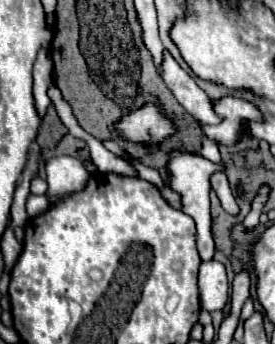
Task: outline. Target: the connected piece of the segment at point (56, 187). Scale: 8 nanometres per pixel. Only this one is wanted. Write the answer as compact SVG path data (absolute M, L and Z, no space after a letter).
M71 156L51 158L47 160L45 168L49 170L49 196L53 196L51 202L61 200L61 196L69 192L77 192L77 188L83 188L85 180L89 178L89 172L81 166L81 162Z

